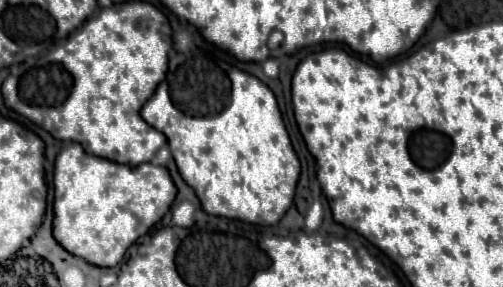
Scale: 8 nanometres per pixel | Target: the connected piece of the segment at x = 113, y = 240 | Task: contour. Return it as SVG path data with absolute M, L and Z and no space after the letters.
M70 143L60 151L54 165L54 237L76 257L98 267L114 267L124 257L126 249L166 215L176 191L168 169L162 165L122 165L86 153L80 143Z

